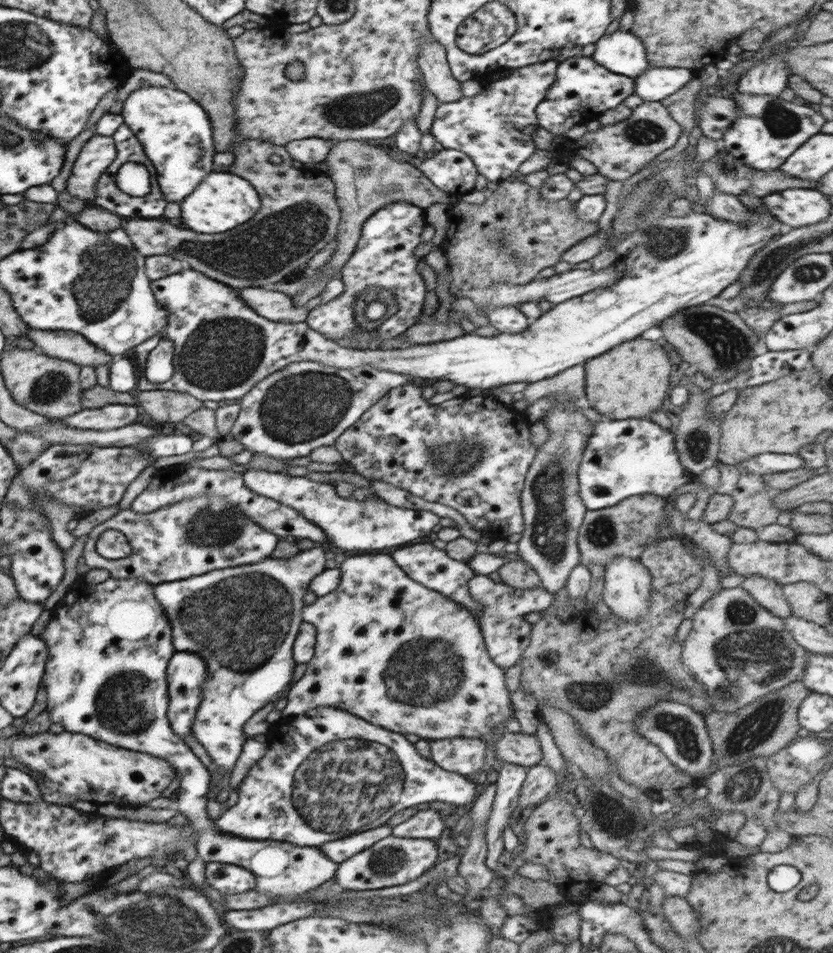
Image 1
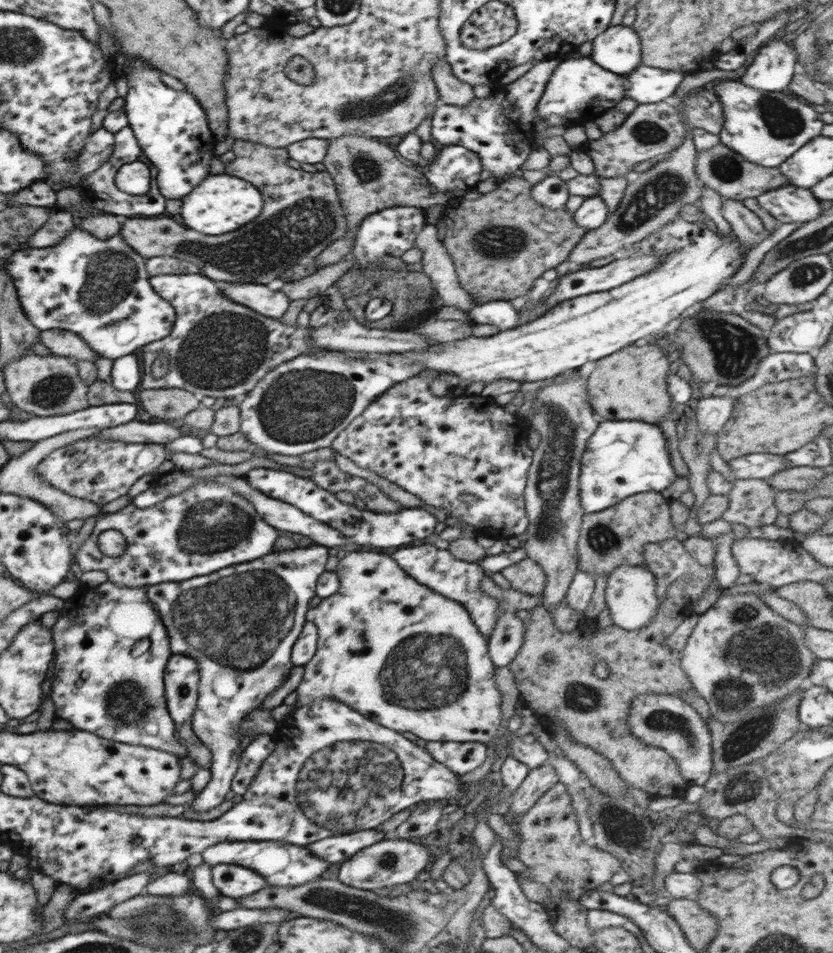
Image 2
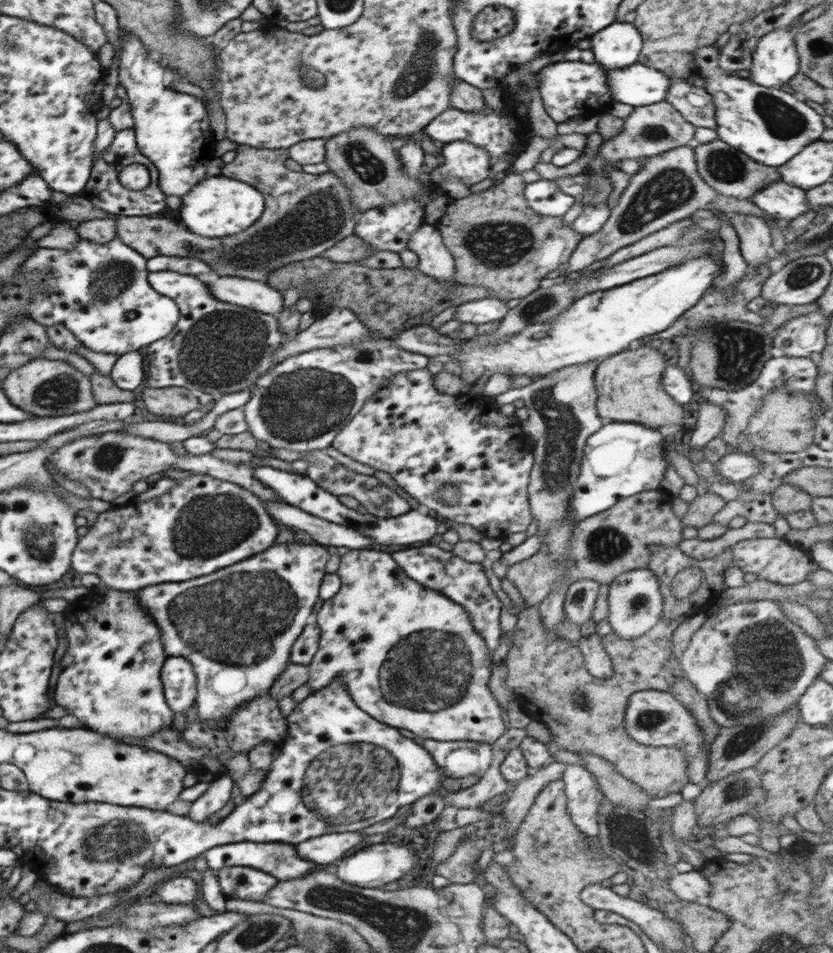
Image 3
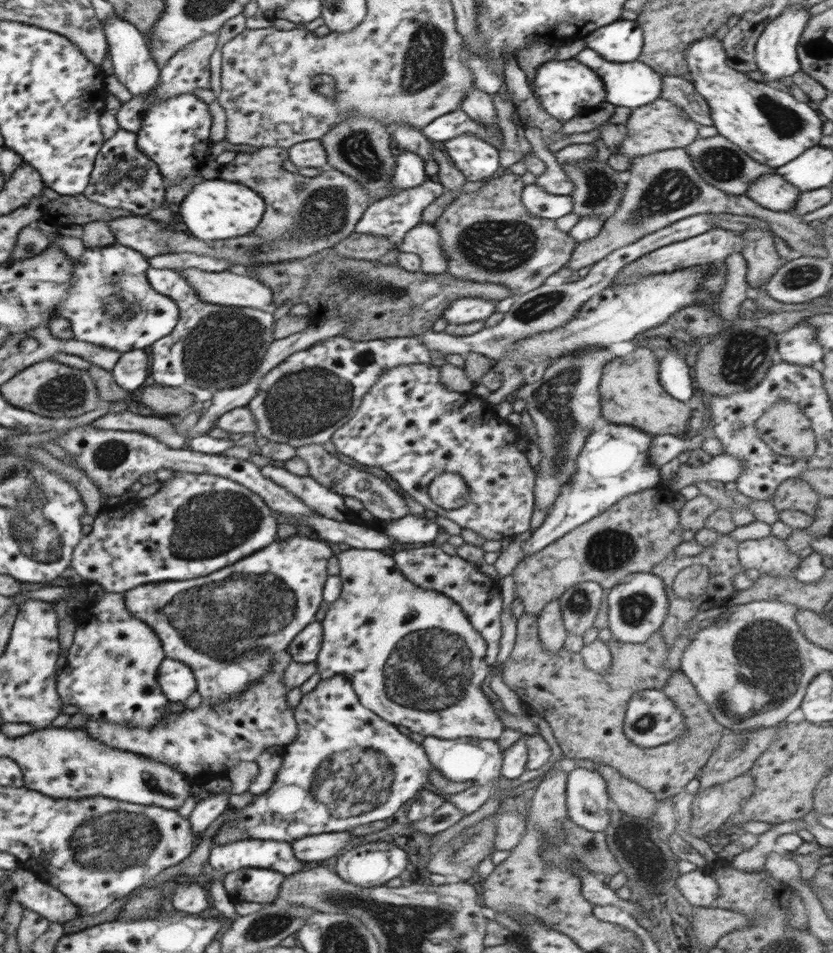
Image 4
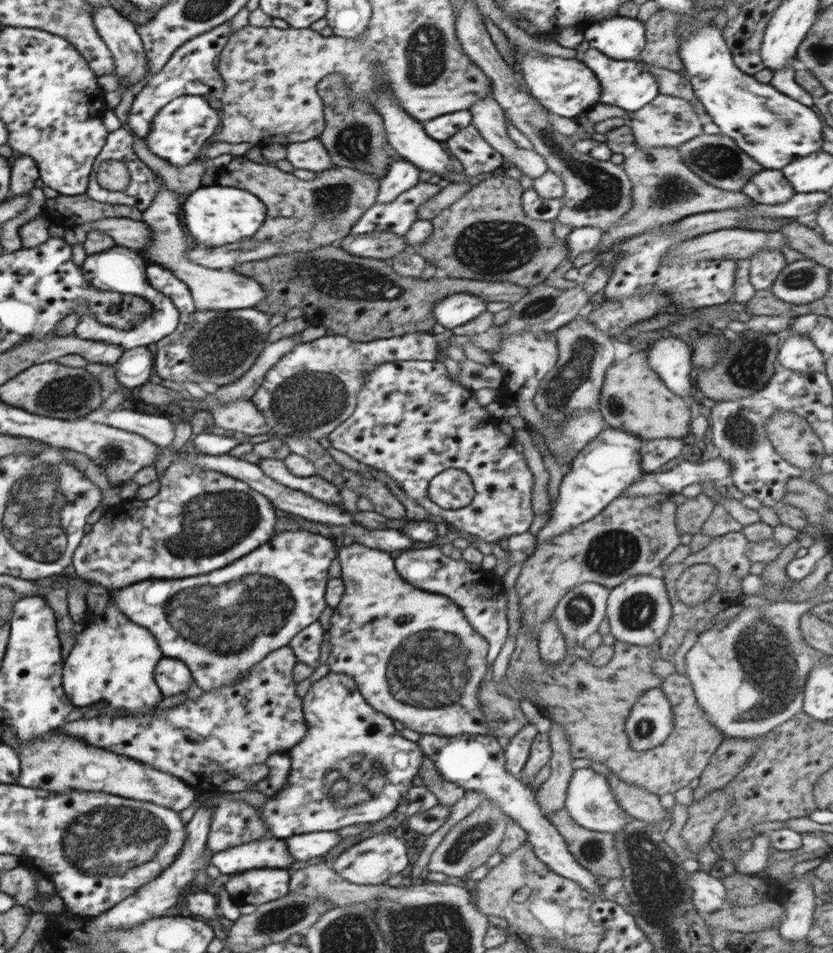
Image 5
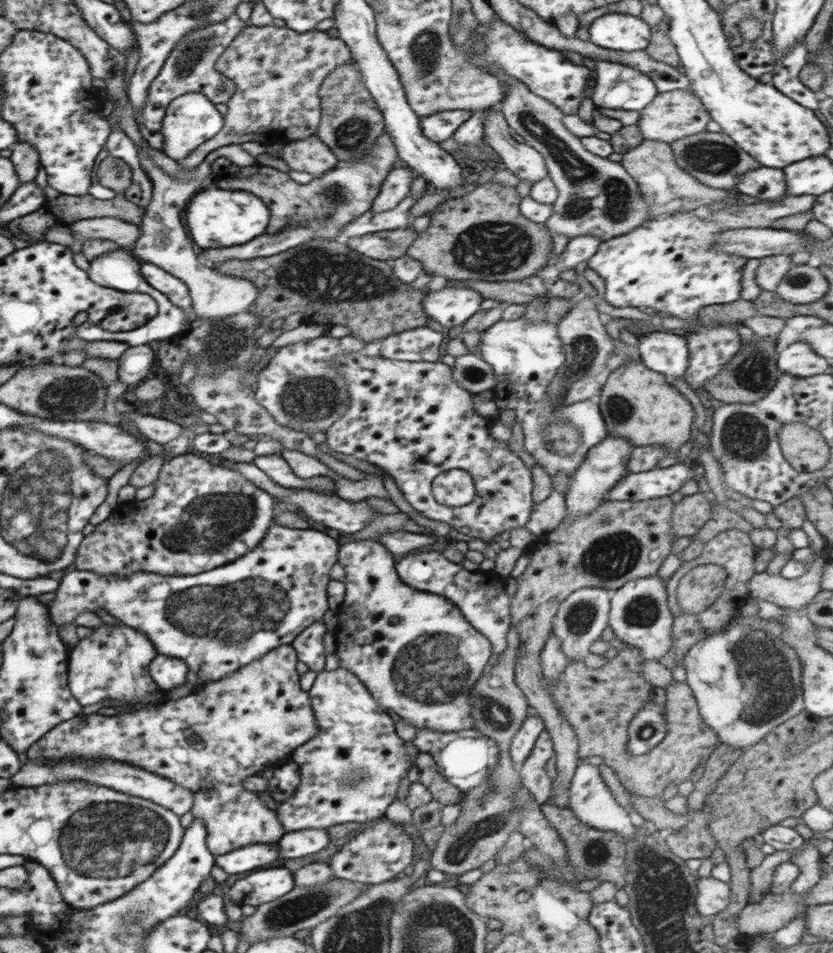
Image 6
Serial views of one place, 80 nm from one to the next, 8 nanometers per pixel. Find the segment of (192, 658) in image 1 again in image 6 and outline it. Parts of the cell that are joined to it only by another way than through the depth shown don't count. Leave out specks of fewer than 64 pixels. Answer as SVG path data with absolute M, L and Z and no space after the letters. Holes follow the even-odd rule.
M159 653L149 666L152 680L157 684L157 688L162 691L170 691L180 684L184 684L188 671L188 665L182 659Z

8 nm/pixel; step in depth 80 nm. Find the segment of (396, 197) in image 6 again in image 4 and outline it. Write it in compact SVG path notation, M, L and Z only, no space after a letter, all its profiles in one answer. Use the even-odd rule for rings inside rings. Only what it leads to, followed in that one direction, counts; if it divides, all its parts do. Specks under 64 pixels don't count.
M401 151L396 154L395 170L391 178L391 190L398 192L414 188L429 179L424 172L424 161L414 151Z

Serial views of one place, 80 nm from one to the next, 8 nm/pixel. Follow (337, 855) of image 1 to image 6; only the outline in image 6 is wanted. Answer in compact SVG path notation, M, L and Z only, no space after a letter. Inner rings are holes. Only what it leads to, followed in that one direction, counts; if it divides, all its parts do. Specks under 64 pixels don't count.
M306 829L285 833L276 844L281 858L302 858L324 850L331 841L326 829Z

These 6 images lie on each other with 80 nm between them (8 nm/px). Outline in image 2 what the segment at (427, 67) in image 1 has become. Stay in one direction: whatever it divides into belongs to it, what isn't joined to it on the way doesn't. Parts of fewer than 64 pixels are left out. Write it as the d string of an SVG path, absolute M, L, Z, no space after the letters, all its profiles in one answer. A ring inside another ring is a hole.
M438 59L432 63L431 77L438 89L439 98L444 105L466 106L475 99L473 86L458 80L453 75L446 59Z

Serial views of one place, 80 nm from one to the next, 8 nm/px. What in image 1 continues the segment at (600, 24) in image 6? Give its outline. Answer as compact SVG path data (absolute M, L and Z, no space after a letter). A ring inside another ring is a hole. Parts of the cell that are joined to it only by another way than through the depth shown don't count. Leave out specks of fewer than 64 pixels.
M629 31L604 35L595 42L596 50L592 58L596 64L610 72L630 78L637 78L652 67L646 56L642 39Z

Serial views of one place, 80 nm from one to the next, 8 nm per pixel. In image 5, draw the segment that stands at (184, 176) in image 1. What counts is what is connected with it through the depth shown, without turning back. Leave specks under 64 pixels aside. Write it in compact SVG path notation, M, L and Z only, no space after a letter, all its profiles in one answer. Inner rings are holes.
M110 4L101 8L90 5L90 10L93 25L112 53L118 78L124 78L130 85L143 80L149 70L137 25L124 19ZM184 95L175 102L166 103L151 120L150 130L143 138L148 150L172 166L184 166L193 162L204 143L214 135L220 114L208 103L205 96Z

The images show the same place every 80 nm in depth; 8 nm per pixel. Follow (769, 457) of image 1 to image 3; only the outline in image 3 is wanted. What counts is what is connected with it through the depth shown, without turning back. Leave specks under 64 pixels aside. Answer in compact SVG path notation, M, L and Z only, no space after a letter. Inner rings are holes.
M728 452L715 465L724 478L729 478L734 484L741 484L743 480L756 476L763 468L763 462L756 456L742 452Z

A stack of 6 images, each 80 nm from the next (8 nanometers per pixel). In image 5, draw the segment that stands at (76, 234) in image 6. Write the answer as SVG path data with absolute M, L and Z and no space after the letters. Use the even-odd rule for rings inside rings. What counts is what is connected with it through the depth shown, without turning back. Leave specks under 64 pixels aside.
M108 218L90 223L90 229L102 231L112 236L117 246L130 248L136 252L144 251L150 241L150 228L140 220L128 218Z

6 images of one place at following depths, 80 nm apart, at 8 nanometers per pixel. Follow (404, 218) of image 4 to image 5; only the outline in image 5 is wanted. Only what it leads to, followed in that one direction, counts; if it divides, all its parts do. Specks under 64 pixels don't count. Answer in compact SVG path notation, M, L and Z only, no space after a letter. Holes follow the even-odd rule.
M436 180L426 181L402 192L393 201L374 203L354 224L350 235L380 231L405 236L411 225L418 220L420 206L436 196L442 187L443 184Z

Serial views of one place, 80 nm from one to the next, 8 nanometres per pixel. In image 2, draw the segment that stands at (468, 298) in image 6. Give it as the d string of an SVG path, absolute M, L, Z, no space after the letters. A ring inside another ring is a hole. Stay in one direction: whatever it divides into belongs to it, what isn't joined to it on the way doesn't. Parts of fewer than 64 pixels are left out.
M490 300L473 303L467 312L468 320L473 324L491 324L500 330L513 329L519 326L519 312L514 309L510 301Z

